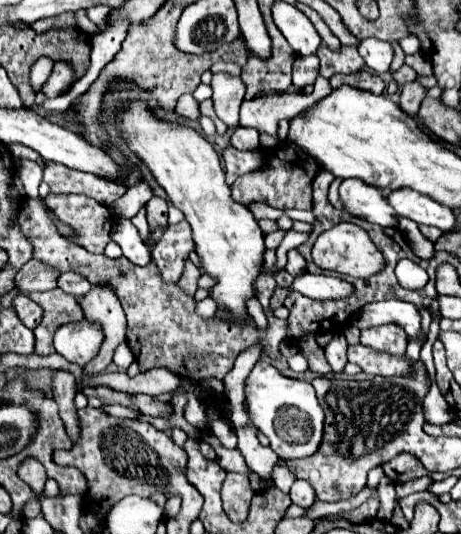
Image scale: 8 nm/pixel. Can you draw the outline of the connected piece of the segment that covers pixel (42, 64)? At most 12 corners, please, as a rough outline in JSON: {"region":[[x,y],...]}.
{"region":[[39,58],[30,69],[30,85],[40,103],[44,93],[40,87],[46,83],[54,62]]}

